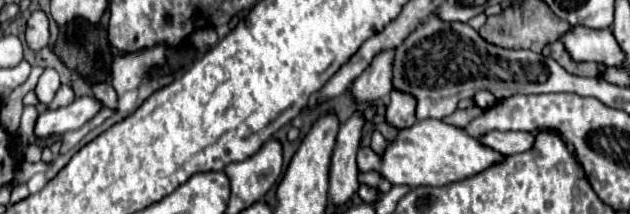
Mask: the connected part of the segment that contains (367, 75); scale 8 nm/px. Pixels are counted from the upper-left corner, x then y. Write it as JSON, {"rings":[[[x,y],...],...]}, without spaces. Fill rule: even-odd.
{"rings":[[[382,50],[374,56],[370,66],[354,80],[352,92],[358,100],[376,100],[392,90],[392,64],[396,50]]]}

